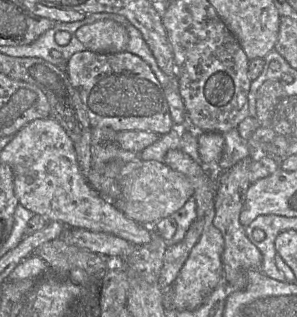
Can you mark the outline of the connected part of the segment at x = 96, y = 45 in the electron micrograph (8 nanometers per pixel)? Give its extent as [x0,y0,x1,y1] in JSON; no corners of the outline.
[76,19,129,54]

